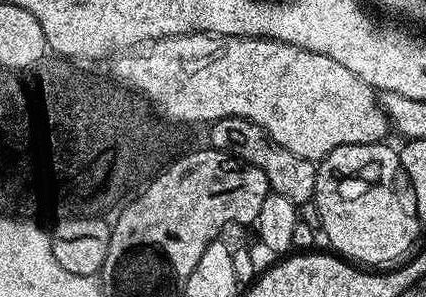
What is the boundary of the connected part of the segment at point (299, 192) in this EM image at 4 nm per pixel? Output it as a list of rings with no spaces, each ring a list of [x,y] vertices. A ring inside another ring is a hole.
[[[229,115],[223,119],[217,119],[209,124],[209,146],[215,151],[227,151],[229,155],[245,156],[246,146],[251,143],[248,161],[256,165],[268,177],[268,185],[271,192],[280,197],[288,197],[295,205],[309,204],[313,200],[318,189],[318,168],[315,160],[296,157],[296,153],[288,153],[279,143],[273,143],[269,135],[257,130],[253,123],[241,119],[235,115]]]

